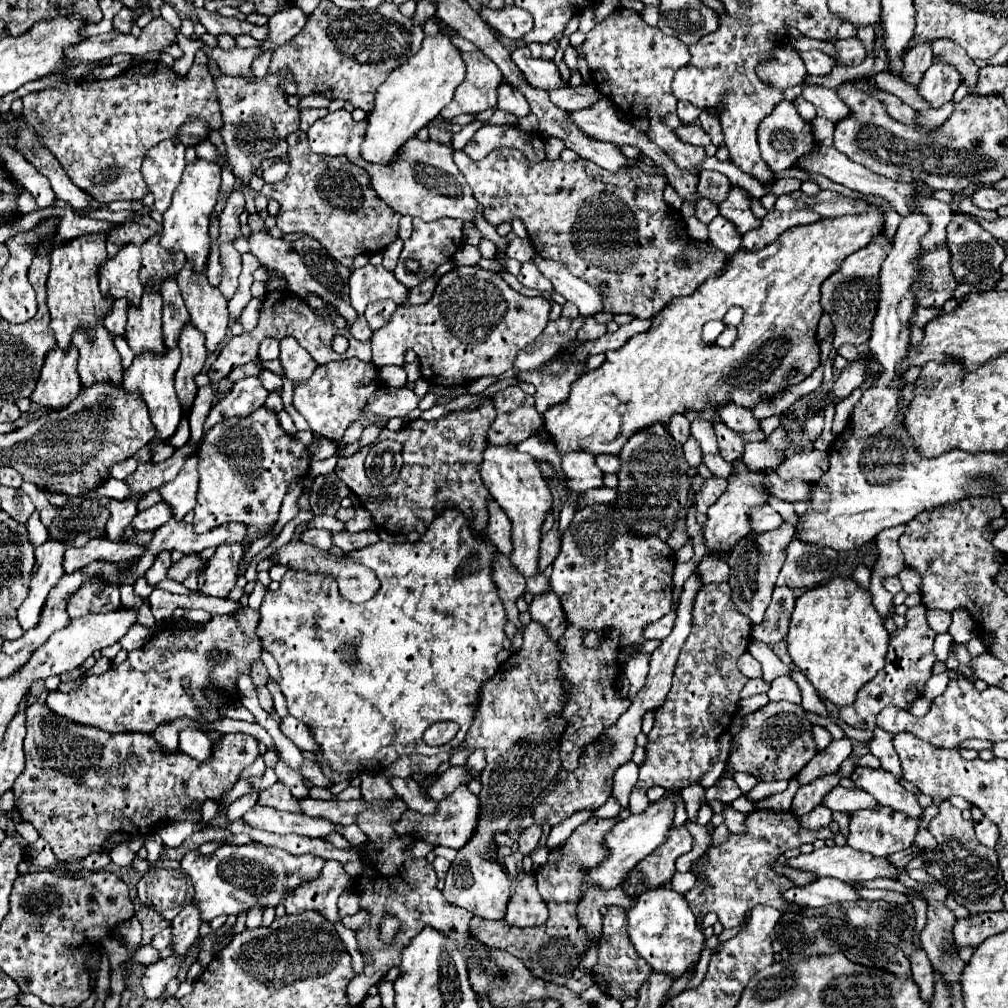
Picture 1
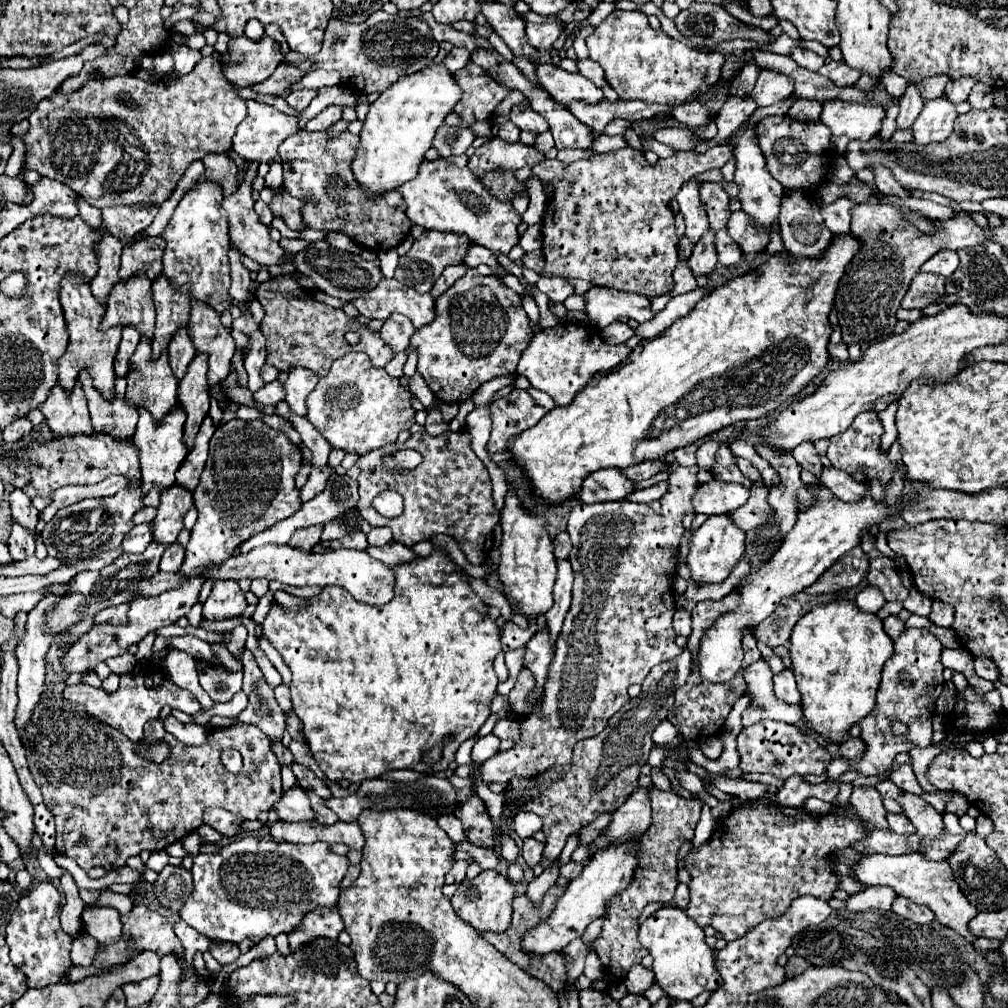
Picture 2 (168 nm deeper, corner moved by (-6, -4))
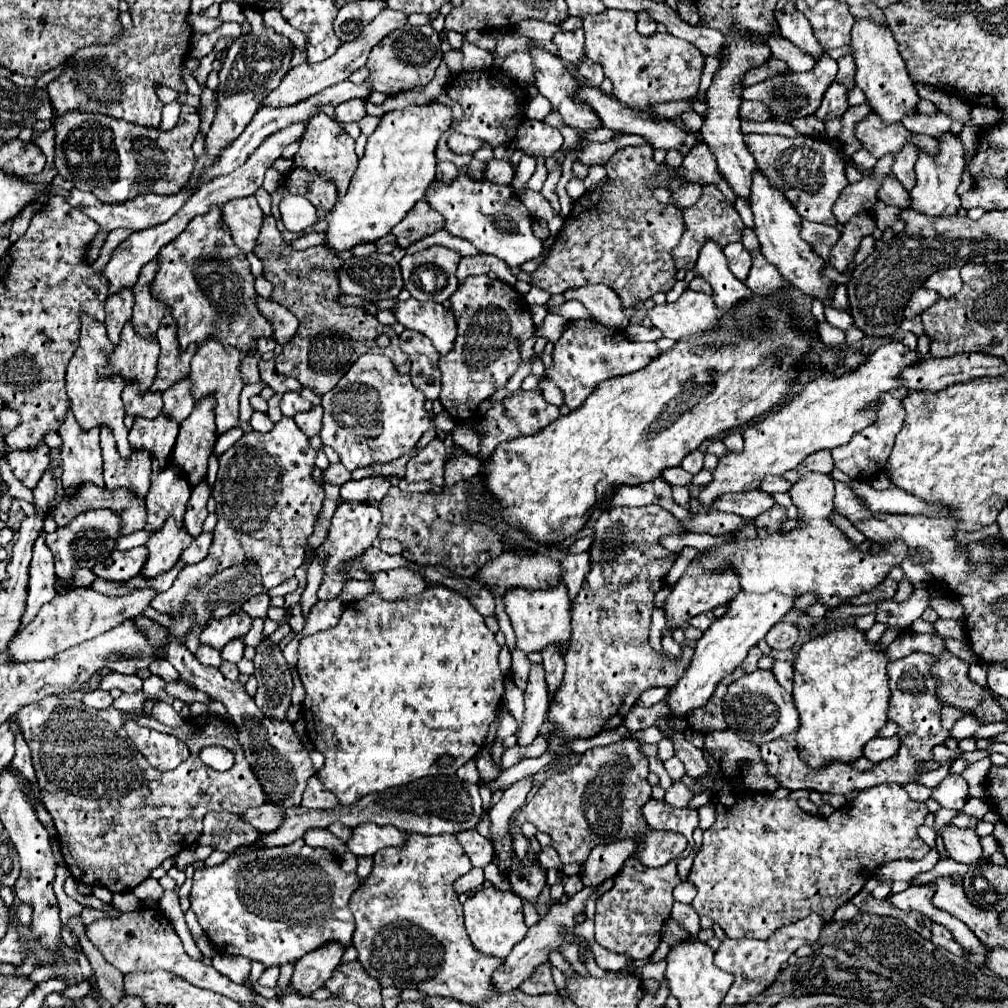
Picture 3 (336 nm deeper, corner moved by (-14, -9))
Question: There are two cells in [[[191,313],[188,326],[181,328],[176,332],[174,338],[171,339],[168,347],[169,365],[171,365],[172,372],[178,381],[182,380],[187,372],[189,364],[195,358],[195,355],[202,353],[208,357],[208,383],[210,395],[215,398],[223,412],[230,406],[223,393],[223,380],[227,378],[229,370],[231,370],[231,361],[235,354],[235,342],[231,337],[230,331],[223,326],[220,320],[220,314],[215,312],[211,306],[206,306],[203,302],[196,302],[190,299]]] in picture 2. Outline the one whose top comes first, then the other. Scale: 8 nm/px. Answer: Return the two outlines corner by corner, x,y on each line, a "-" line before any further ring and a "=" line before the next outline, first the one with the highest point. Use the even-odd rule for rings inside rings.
190,299
191,303
191,313
190,320
187,327
188,339
191,340
191,343
194,344
196,353
202,353
208,357
208,383
210,395
212,398
215,398
219,403
219,406
223,412
227,410
230,406
223,393
224,389
223,380
227,378
229,370
231,370
231,361
235,354
235,342
234,338
231,337
230,331
223,326
220,320
220,314
215,312
211,306
206,306
203,302
196,302
193,299
=
187,327
181,328
171,339
168,347
169,365
178,381
182,380
189,364
197,355
194,344
188,339

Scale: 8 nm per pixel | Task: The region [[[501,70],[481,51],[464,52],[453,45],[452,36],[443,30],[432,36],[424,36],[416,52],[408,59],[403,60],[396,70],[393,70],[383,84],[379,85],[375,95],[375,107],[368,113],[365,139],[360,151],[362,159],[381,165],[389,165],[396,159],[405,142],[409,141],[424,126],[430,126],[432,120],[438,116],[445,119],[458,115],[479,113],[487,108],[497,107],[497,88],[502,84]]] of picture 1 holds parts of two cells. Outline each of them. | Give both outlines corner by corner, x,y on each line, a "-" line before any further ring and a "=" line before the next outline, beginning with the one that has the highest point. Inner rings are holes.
443,30
432,36
425,35
418,50
378,86
375,107
368,113
365,139
360,147
362,159
381,165
394,161
405,142
424,126
430,126
441,110
451,103
465,76
462,50
453,45
452,36
=
481,51
462,53
466,76
457,86
454,98
440,115
445,119
479,113
497,107
497,88
504,79
501,70

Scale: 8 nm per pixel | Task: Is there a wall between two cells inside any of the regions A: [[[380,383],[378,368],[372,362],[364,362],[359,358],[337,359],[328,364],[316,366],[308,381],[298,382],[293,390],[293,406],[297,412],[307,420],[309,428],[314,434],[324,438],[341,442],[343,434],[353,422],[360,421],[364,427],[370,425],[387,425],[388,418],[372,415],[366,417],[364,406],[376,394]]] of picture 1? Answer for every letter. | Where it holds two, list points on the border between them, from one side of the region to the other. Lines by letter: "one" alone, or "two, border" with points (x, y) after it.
A: one

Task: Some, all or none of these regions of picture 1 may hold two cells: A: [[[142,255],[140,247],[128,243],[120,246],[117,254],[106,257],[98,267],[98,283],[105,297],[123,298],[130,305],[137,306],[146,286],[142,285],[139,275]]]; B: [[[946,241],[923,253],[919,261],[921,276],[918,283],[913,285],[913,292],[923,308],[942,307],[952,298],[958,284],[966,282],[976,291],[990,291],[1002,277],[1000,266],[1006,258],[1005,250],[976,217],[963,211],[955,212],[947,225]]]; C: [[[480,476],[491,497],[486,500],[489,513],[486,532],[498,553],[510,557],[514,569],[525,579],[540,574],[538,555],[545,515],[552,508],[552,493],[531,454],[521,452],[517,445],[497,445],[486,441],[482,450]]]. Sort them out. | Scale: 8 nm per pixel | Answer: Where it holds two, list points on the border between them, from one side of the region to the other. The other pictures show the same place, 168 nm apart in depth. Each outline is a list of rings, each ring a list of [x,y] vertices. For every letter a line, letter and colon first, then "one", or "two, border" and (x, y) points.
A: one
B: two, border (947, 241), (950, 254), (949, 268), (958, 283)
C: two, border (491, 495), (510, 521), (512, 542), (510, 556)

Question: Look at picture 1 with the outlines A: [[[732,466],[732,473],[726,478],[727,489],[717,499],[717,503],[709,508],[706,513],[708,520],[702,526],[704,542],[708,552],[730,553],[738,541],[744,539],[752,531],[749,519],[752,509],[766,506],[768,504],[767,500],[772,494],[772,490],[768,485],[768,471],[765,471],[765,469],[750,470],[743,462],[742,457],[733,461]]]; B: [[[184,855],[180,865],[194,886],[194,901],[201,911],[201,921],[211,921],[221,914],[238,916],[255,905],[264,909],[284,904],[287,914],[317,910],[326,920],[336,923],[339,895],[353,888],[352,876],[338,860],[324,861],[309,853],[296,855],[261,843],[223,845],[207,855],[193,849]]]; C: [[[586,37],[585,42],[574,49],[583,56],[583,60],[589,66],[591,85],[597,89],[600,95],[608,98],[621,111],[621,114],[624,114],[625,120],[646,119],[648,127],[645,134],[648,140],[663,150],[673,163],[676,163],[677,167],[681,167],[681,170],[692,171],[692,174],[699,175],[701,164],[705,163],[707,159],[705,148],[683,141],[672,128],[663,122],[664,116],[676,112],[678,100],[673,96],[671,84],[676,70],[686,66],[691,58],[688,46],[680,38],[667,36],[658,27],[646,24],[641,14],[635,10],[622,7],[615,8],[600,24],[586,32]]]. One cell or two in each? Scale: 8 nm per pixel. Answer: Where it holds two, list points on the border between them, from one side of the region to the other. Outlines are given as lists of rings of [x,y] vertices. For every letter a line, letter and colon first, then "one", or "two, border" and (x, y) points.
A: one
B: two, border (324, 861), (317, 875), (310, 880), (304, 880), (285, 895), (284, 903)
C: one

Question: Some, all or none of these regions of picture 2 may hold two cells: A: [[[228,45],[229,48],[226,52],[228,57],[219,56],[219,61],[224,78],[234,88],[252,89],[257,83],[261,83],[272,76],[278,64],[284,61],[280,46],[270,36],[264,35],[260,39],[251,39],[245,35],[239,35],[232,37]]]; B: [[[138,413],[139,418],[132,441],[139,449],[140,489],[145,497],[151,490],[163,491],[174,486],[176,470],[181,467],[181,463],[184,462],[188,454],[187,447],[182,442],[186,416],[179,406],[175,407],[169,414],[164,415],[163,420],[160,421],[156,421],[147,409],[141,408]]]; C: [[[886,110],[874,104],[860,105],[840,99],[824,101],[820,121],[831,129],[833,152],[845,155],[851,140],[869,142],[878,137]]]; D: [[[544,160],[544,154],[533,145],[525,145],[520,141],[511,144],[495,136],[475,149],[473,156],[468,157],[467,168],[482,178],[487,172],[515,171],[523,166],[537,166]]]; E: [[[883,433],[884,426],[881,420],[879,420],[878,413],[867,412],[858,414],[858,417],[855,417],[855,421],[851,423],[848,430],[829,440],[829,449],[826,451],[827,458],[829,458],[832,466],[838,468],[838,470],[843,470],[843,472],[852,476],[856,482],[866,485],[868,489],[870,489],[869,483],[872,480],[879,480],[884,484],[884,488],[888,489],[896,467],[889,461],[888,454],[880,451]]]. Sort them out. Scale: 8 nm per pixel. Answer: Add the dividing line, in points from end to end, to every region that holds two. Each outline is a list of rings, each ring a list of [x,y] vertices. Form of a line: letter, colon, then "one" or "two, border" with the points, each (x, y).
A: one
B: one
C: one
D: one
E: one

